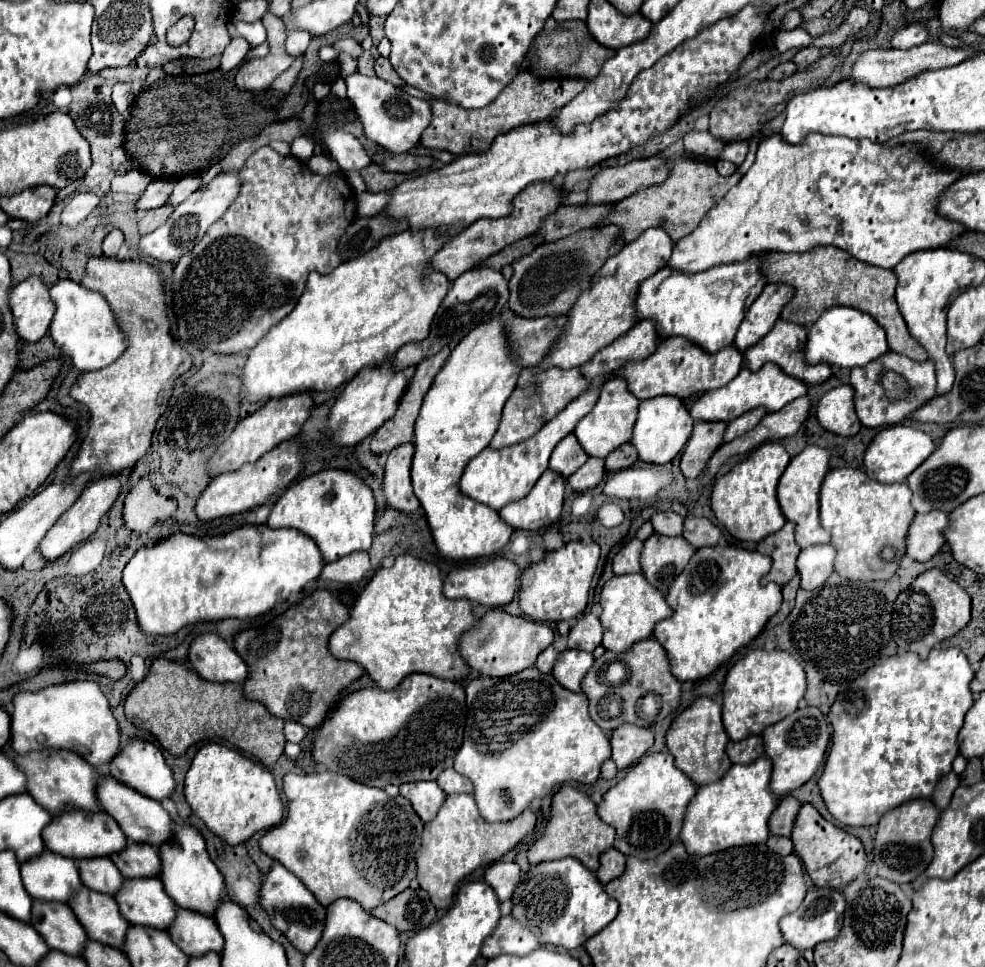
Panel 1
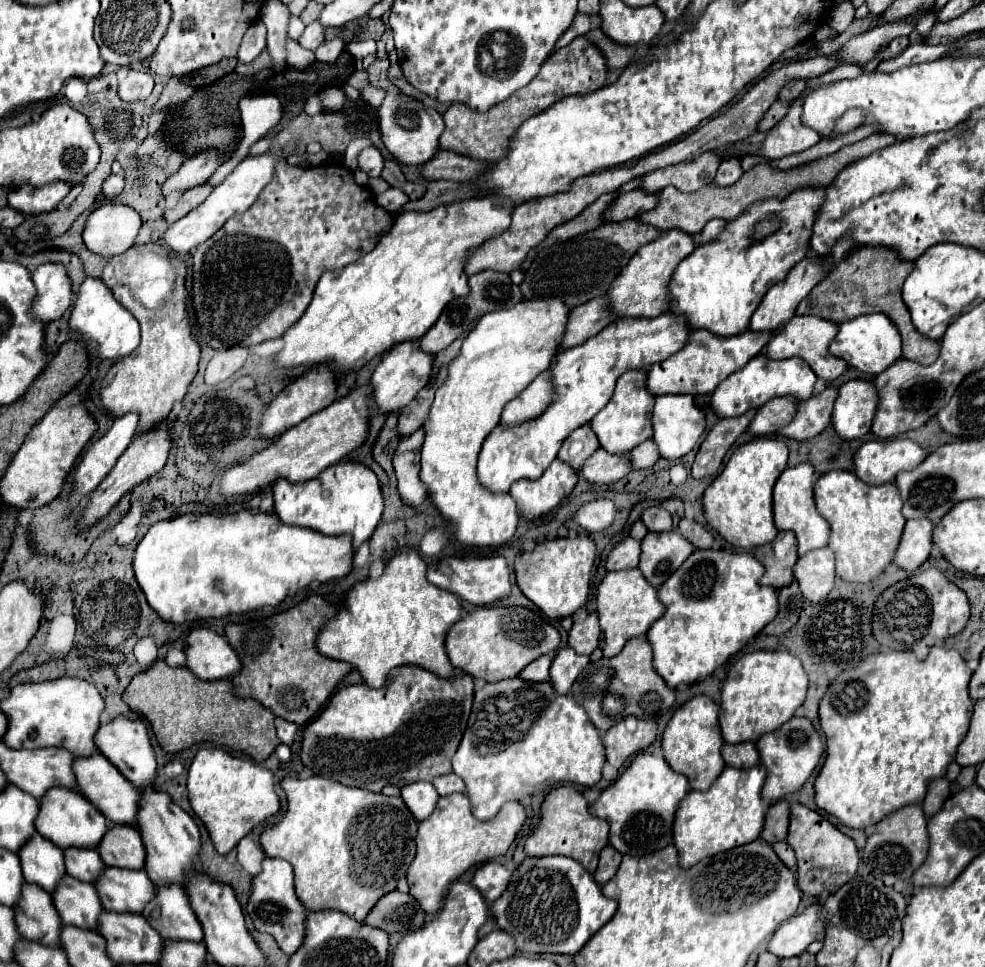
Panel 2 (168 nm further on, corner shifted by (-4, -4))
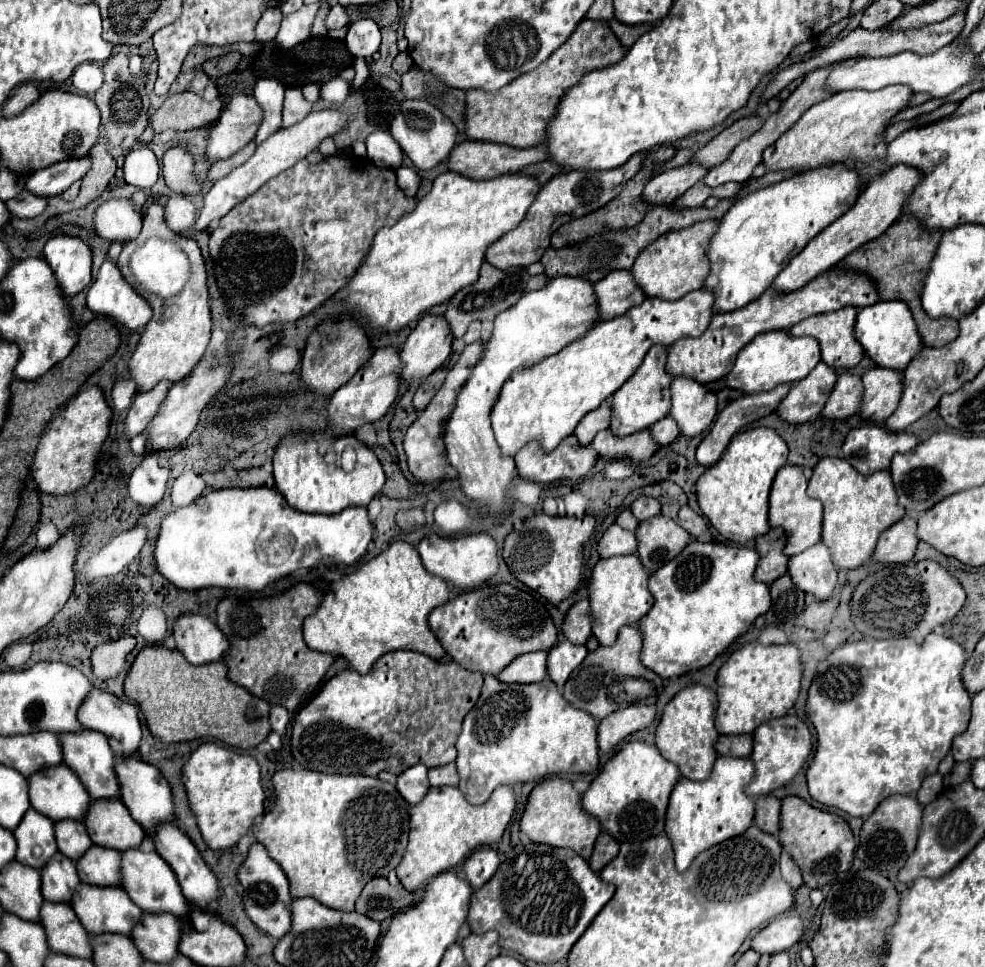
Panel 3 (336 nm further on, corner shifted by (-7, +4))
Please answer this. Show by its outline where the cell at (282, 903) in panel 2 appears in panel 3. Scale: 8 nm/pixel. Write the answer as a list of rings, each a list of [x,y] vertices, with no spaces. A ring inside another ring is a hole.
[[[253,843],[249,847],[249,853],[243,861],[243,865],[239,867],[239,883],[243,885],[243,903],[245,903],[245,913],[249,915],[249,919],[267,935],[281,939],[289,927],[291,927],[291,911],[289,905],[293,901],[291,893],[289,893],[289,881],[283,873],[283,869],[269,859],[265,847],[261,843]]]

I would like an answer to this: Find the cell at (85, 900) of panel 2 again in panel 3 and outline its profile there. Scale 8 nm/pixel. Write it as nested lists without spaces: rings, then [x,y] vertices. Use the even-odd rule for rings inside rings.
[[[53,855],[41,869],[41,891],[43,899],[53,903],[69,903],[75,887],[79,885],[75,863],[65,855]]]

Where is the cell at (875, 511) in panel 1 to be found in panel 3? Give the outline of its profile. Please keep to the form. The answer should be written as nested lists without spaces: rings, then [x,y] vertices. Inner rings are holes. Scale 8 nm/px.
[[[823,457],[813,467],[807,495],[823,503],[821,541],[827,543],[833,565],[837,569],[855,569],[867,563],[873,555],[879,535],[905,515],[903,507],[897,503],[889,471],[861,475],[845,459],[839,457]]]

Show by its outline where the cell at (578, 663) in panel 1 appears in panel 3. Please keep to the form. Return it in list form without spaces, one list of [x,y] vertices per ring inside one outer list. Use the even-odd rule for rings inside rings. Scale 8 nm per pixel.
[[[559,641],[557,645],[553,645],[547,657],[547,673],[551,681],[561,689],[563,683],[569,679],[571,671],[579,667],[579,663],[585,659],[585,655],[585,645],[573,645],[569,641]]]

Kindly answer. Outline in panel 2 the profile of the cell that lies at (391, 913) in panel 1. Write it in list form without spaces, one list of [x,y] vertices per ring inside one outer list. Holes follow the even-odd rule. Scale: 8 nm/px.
[[[392,891],[384,895],[380,903],[376,903],[372,913],[368,913],[368,919],[364,919],[364,923],[384,929],[388,933],[410,933],[426,923],[426,913],[412,895]]]

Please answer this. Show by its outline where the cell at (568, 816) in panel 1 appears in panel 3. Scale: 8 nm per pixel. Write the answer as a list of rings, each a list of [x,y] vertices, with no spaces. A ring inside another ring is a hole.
[[[551,777],[539,781],[527,797],[527,805],[521,817],[521,831],[533,843],[545,843],[551,847],[573,849],[583,859],[591,857],[595,839],[601,831],[599,821],[581,809],[581,795],[571,787],[571,781],[561,777]]]

